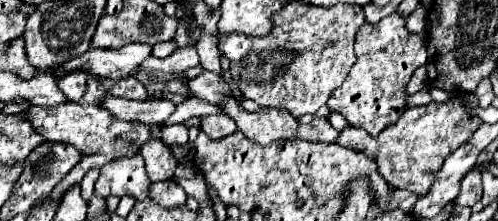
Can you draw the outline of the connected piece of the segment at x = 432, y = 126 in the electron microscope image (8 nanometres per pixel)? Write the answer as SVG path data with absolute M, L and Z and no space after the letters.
M474 94L460 98L460 100L448 100L444 104L430 102L426 106L408 108L396 124L388 126L376 138L360 128L346 126L340 132L336 142L340 142L346 148L360 150L360 152L374 156L378 170L386 178L388 186L424 196L430 190L430 186L436 178L436 172L440 172L444 158L448 154L452 154L454 150L458 150L472 136L472 132L476 132L476 128L482 124L482 120L478 116L468 114L466 102L470 106L478 106Z

